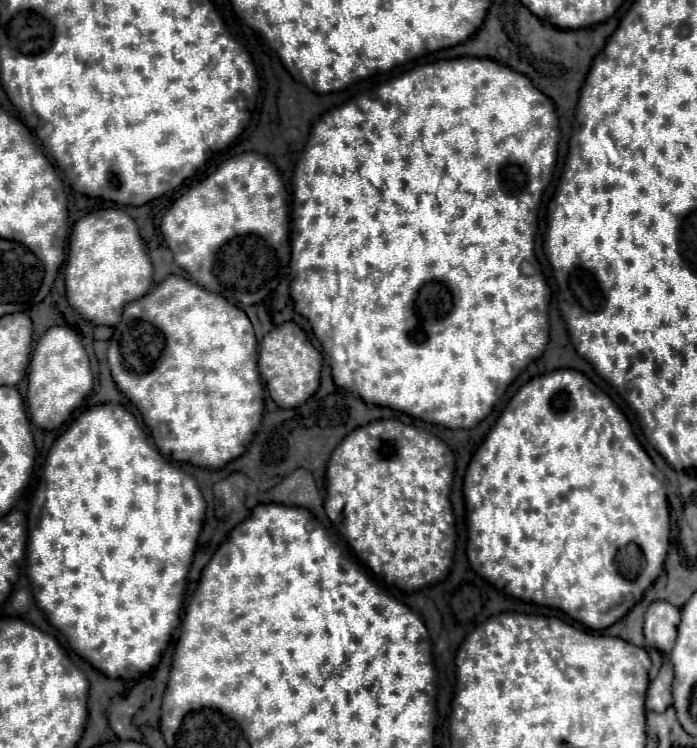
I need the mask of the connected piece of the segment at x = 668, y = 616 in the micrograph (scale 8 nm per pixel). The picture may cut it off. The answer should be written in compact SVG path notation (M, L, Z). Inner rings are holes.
M652 602L644 612L646 646L670 654L680 624L680 610L670 602Z

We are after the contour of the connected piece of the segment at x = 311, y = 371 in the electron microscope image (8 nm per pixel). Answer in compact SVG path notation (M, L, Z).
M284 322L264 336L260 344L258 368L272 400L280 408L296 408L304 404L320 384L322 354L310 344L306 332L296 322Z

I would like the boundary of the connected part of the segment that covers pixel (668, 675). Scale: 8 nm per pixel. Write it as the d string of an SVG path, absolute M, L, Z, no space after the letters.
M666 660L656 676L656 680L650 682L646 692L646 710L652 712L664 712L668 706L672 706L672 664Z

